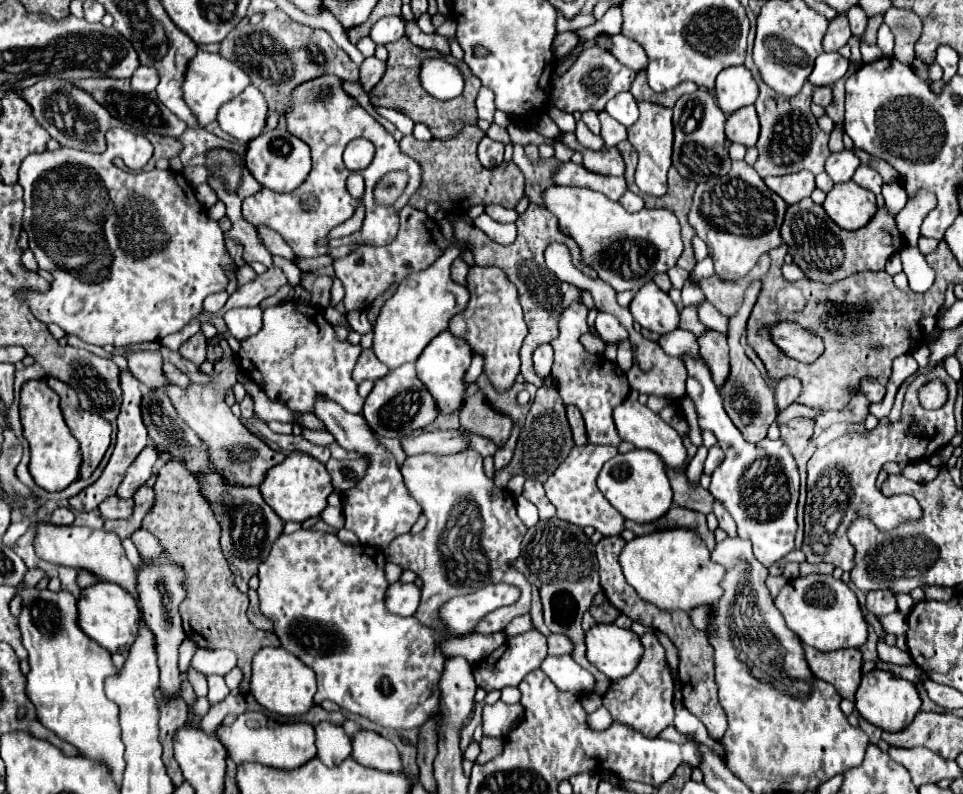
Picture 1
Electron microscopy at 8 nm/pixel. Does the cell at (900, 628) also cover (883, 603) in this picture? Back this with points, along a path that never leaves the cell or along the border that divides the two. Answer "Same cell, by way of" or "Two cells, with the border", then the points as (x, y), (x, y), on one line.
Two cells, with the border (878, 617), (893, 614), (897, 611)

